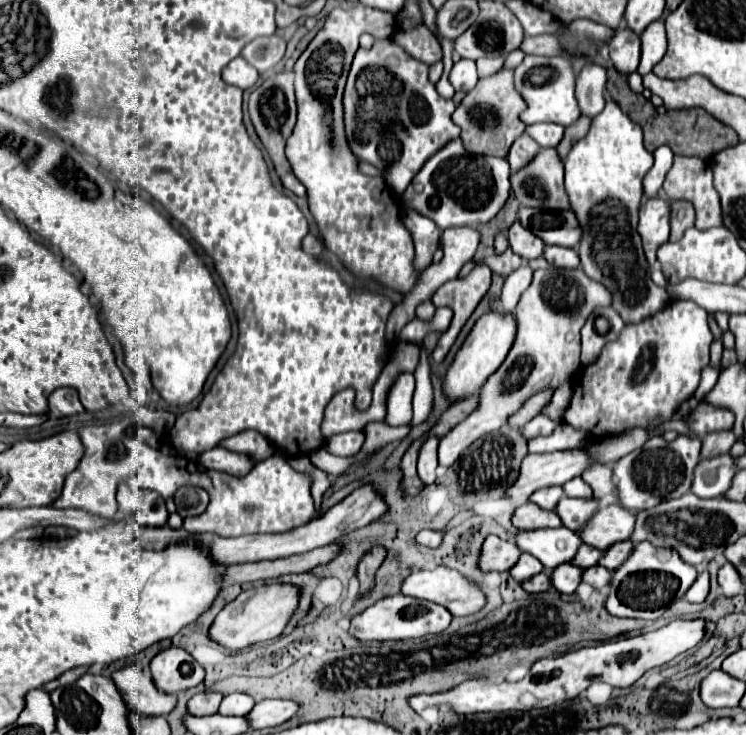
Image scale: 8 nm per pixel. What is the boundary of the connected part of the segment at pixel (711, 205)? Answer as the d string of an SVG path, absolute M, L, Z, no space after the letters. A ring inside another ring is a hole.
M675 157L675 163L671 167L671 171L665 177L663 183L663 191L667 193L667 197L673 199L685 199L691 201L695 211L697 211L697 229L711 229L711 227L721 227L723 219L721 219L721 205L719 205L719 195L713 187L713 173L709 171L709 163L699 159L699 157Z

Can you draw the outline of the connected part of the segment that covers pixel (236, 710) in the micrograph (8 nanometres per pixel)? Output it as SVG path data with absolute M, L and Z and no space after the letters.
M231 693L231 695L223 697L221 707L219 707L219 713L221 715L237 715L237 717L243 717L243 715L247 715L253 709L253 705L255 705L255 701L249 695Z

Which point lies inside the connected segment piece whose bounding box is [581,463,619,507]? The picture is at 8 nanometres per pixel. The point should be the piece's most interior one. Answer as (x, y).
(600, 479)

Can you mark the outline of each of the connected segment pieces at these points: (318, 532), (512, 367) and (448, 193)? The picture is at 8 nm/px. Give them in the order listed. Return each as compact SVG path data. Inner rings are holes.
M365 483L361 487L357 487L351 495L347 495L343 501L339 501L337 505L333 505L331 509L327 509L325 513L321 513L319 517L311 519L309 523L293 529L293 531L285 531L285 533L277 533L277 535L245 535L245 537L219 537L219 535L197 535L197 539L201 543L205 543L211 551L211 557L219 563L219 565L235 565L235 563L249 563L249 561L261 561L261 559L279 559L279 557L287 557L287 555L295 555L295 553L307 553L313 551L317 547L325 547L337 539L341 539L343 535L361 529L373 521L377 521L379 517L383 517L387 513L387 503L381 497L381 493L371 485Z
M581 267L577 269L537 269L533 271L533 281L529 285L529 289L521 295L521 303L517 305L515 311L515 319L517 319L517 335L513 341L513 347L507 355L507 359L503 361L503 365L487 379L487 383L481 387L479 391L479 407L477 411L473 411L465 421L461 421L457 427L453 427L441 441L437 447L437 457L439 457L439 465L443 467L451 467L457 457L473 443L477 441L481 435L487 435L489 431L497 431L497 427L507 423L507 417L513 415L531 395L553 387L551 379L553 375L571 375L573 371L579 369L579 365L573 367L573 339L577 335L573 335L573 331L579 331L583 327L583 323L587 321L589 313L593 311L593 307L597 305L611 305L611 293L609 289L605 289L605 285L589 279Z
M459 139L437 151L415 175L403 193L407 207L435 221L439 229L447 227L477 227L493 219L509 197L509 163L507 159L469 155Z

